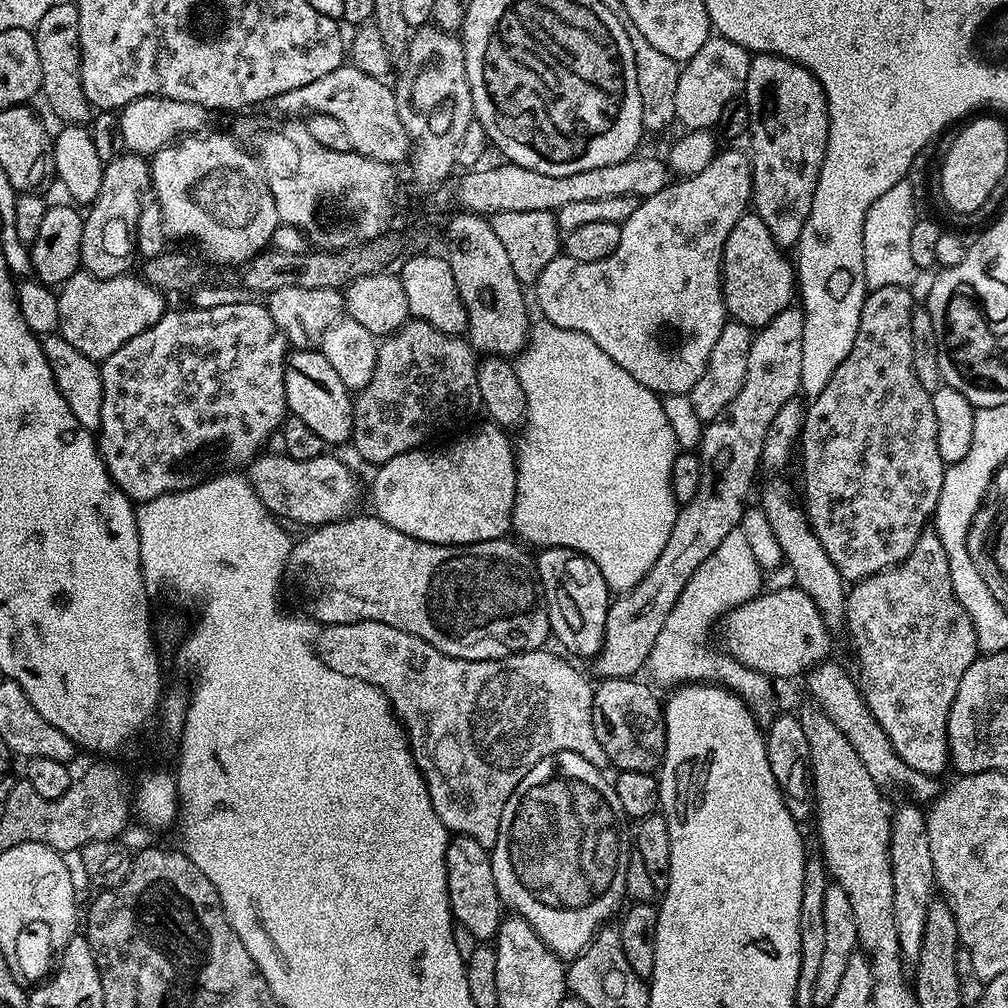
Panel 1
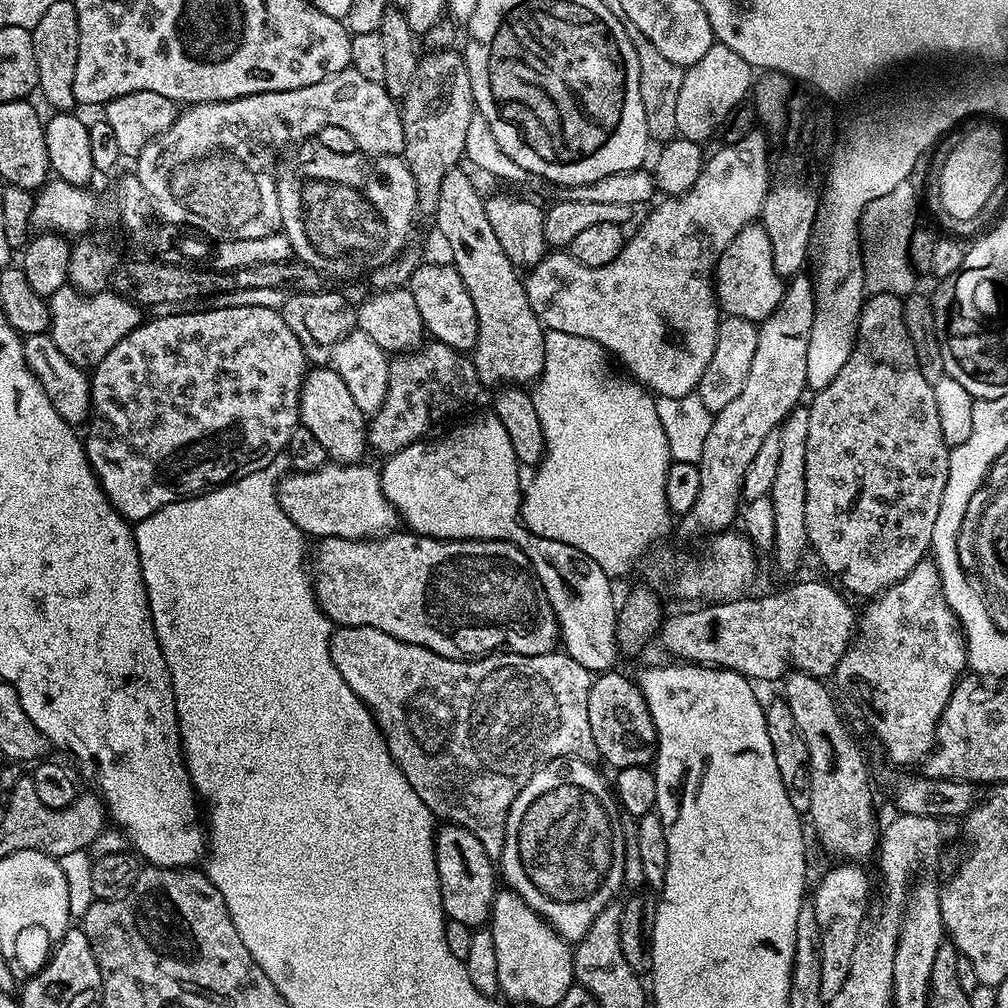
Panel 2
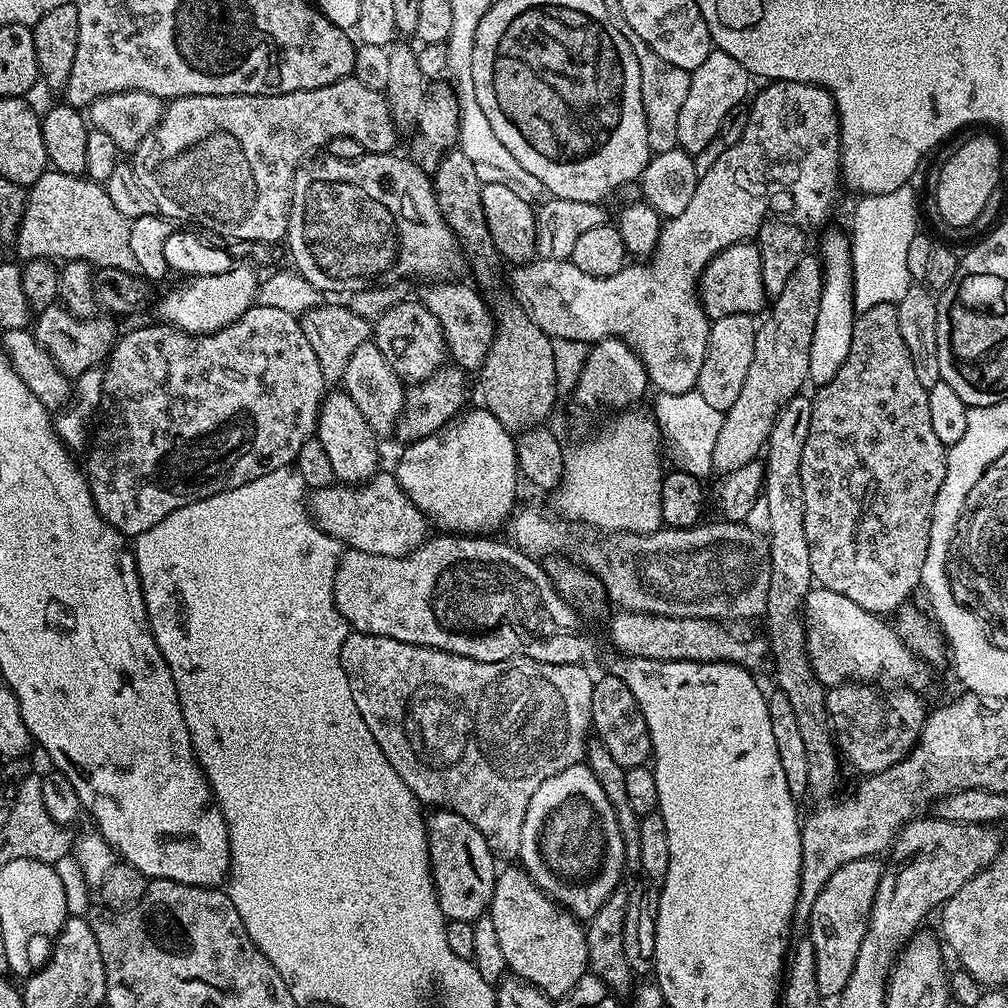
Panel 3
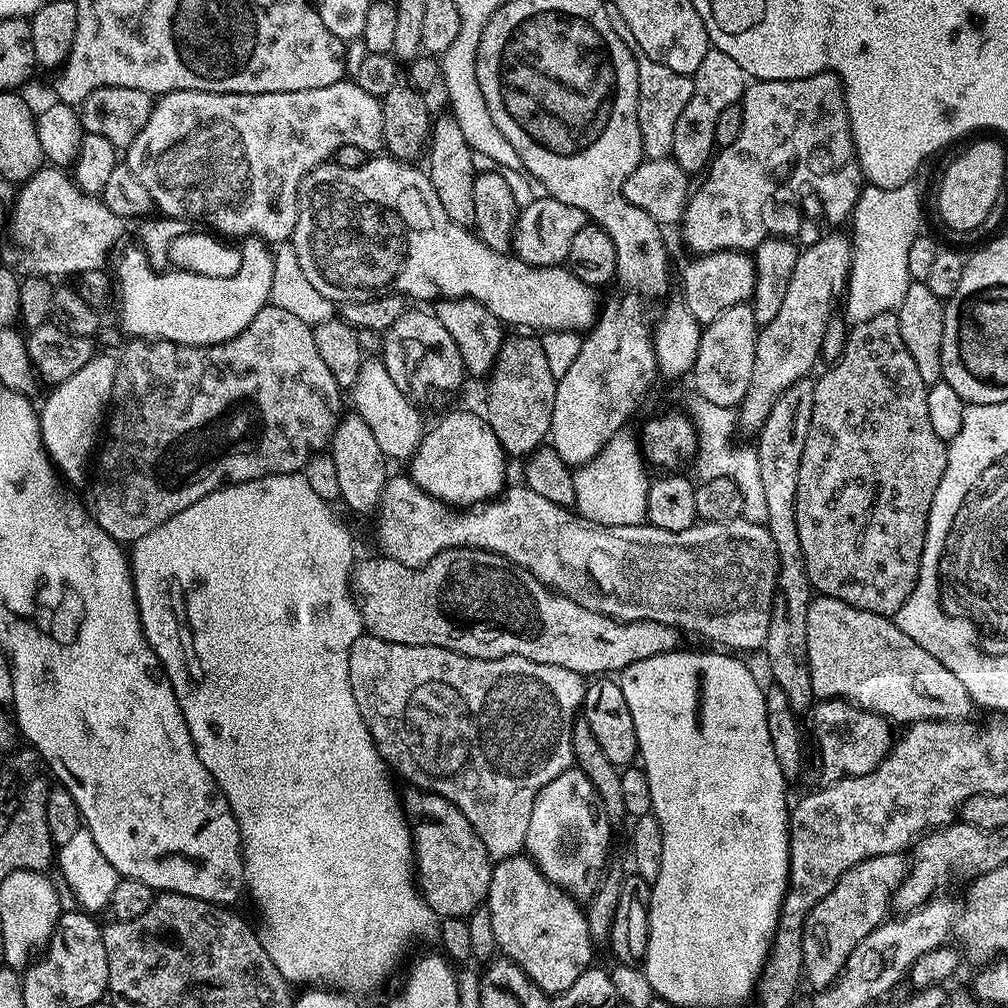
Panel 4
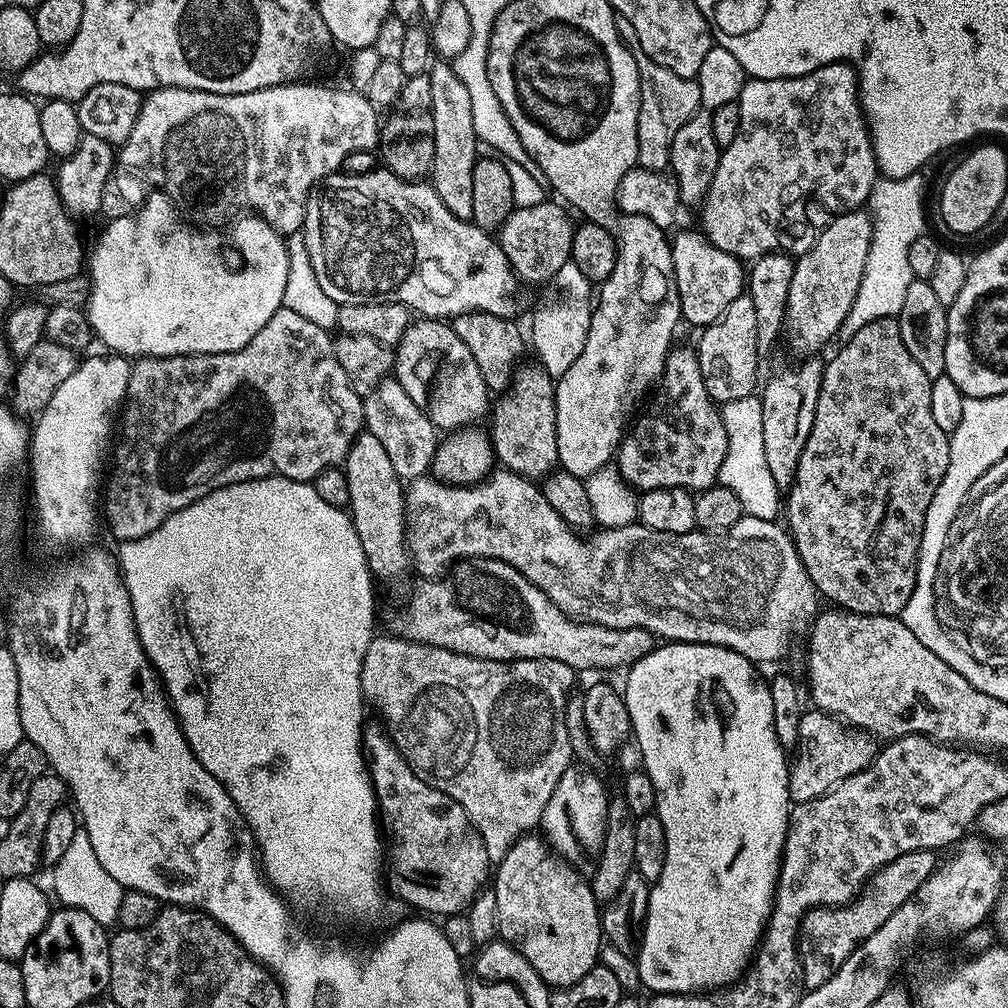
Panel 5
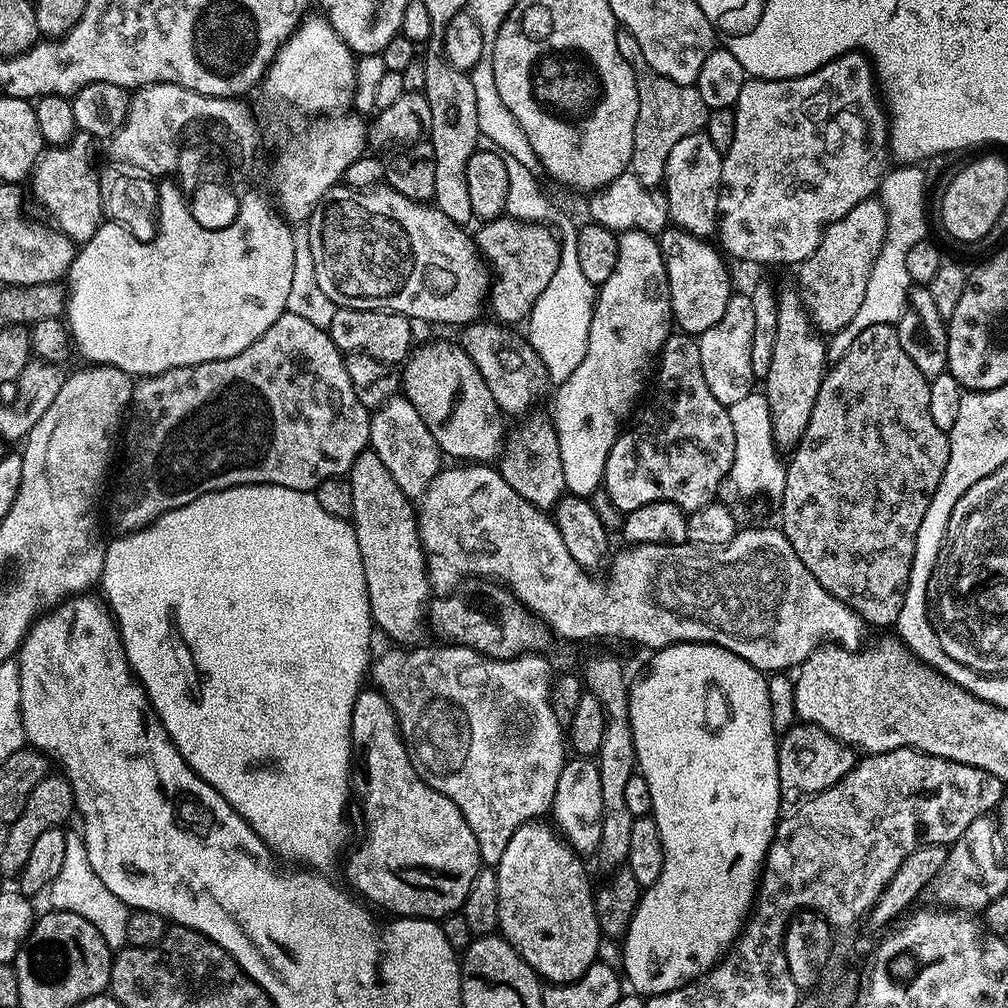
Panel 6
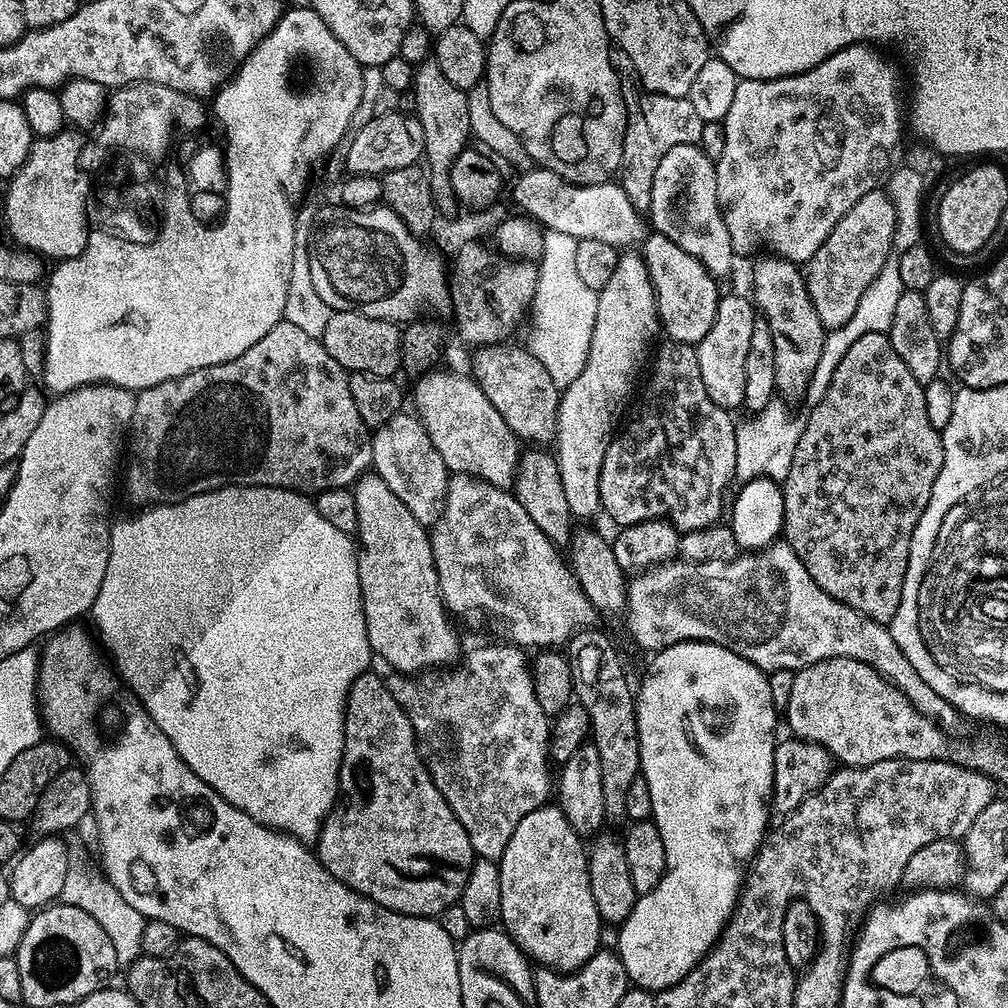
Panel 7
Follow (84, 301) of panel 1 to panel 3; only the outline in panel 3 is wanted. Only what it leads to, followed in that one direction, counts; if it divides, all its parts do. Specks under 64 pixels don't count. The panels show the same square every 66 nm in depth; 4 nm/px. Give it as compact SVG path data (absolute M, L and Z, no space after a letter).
M59 303L51 304L39 309L35 317L36 343L44 347L46 354L50 354L52 361L59 366L65 376L78 378L86 370L103 365L107 361L108 353L112 351L112 345L118 339L118 331L116 332L115 326L107 319L112 321L104 314L97 315L91 320L83 320L72 315Z

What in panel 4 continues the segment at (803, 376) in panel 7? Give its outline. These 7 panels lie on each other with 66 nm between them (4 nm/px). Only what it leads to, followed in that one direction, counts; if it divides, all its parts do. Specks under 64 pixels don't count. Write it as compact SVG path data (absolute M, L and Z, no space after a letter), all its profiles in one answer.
M805 378L794 382L770 410L763 427L758 430L760 441L754 444L761 463L763 491L767 499L769 520L767 528L778 546L780 577L776 583L776 597L772 603L770 630L762 649L768 655L775 687L781 688L790 698L793 709L807 709L813 703L812 671L808 669L808 606L814 599L812 583L804 568L804 554L798 540L796 499L798 498L798 466L802 466L802 450L810 430L814 410L814 383Z

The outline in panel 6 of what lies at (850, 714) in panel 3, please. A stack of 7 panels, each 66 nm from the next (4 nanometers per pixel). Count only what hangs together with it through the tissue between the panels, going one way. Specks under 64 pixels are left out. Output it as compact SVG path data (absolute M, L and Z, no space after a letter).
M803 722L793 724L779 737L776 757L780 799L785 805L791 806L799 805L802 798L814 796L834 786L858 763L857 753L849 745L834 739L826 730Z

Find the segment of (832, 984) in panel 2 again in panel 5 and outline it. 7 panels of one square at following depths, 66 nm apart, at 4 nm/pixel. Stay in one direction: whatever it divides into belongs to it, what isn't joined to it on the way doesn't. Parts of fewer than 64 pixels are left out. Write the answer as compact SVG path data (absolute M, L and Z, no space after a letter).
M919 848L913 852L902 854L894 858L886 866L879 868L870 879L866 887L857 895L856 899L843 906L825 906L823 908L811 908L800 919L800 935L798 937L798 955L800 957L800 974L805 989L817 988L826 982L826 978L833 976L846 962L846 958L861 944L906 898L926 882L938 867L937 853L932 850Z

